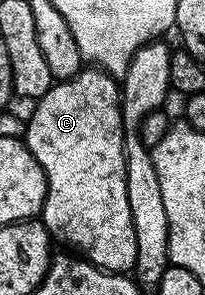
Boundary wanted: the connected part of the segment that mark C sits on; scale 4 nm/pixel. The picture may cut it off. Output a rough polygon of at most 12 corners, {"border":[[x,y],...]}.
{"border":[[83,69],[36,100],[23,141],[40,222],[132,272],[118,80]]}

